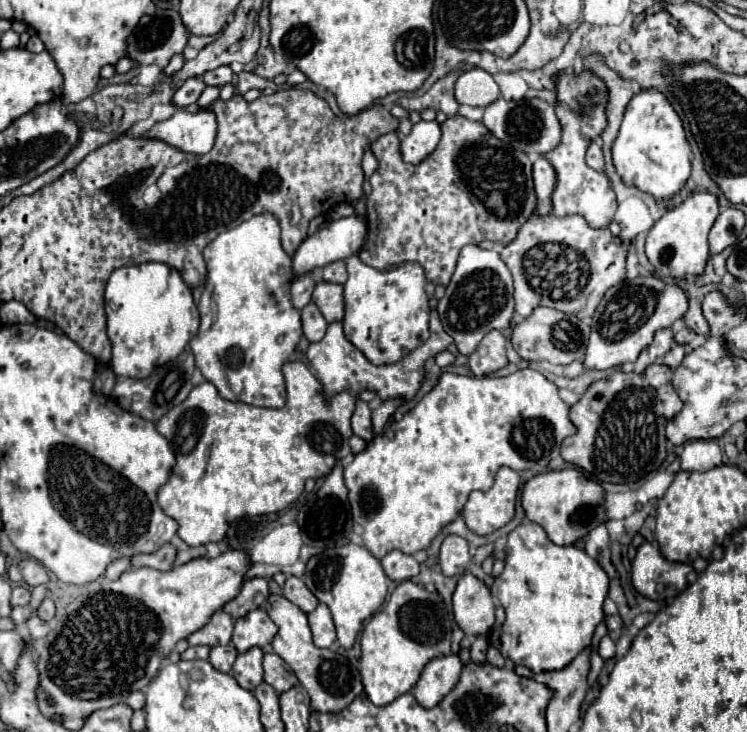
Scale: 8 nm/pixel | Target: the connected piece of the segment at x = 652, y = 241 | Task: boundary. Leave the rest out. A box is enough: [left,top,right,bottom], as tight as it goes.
[645,191,719,277]

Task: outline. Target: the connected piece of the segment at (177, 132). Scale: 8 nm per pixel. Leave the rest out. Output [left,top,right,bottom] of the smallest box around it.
[147,109,217,153]

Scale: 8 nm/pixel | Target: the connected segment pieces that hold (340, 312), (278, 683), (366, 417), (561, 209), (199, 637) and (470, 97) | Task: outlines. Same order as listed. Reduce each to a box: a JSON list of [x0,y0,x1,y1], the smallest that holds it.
[[313,281,345,321],[263,653,297,693],[351,401,373,443],[543,71,617,227],[187,609,233,647],[455,69,499,107]]

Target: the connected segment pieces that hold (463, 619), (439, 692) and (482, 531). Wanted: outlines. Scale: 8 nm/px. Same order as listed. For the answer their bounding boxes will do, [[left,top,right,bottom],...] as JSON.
[[453,573,495,635],[413,655,463,707],[461,467,519,535]]

